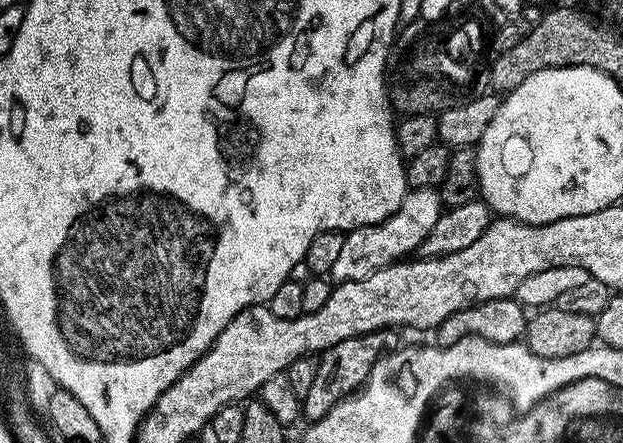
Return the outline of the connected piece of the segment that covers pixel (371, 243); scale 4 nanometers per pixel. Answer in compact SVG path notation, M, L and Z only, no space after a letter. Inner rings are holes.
M411 189L400 209L388 216L388 220L378 226L362 226L346 234L344 249L340 251L336 264L332 264L329 277L335 283L364 280L364 276L372 276L372 272L413 255L418 245L435 227L437 218L443 211L442 199L437 189Z

